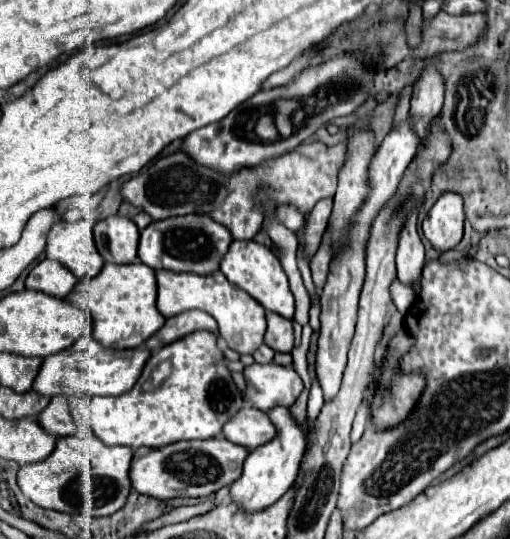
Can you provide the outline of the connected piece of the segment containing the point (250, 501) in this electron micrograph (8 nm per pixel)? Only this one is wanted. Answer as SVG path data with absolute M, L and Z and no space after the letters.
M279 406L279 408L269 410L267 414L273 420L273 424L277 426L277 436L271 442L255 448L247 456L245 466L243 466L243 476L239 480L235 480L229 488L231 502L247 512L259 512L259 510L269 508L293 486L297 472L299 472L301 458L303 458L303 450L305 450L305 436L287 408Z

